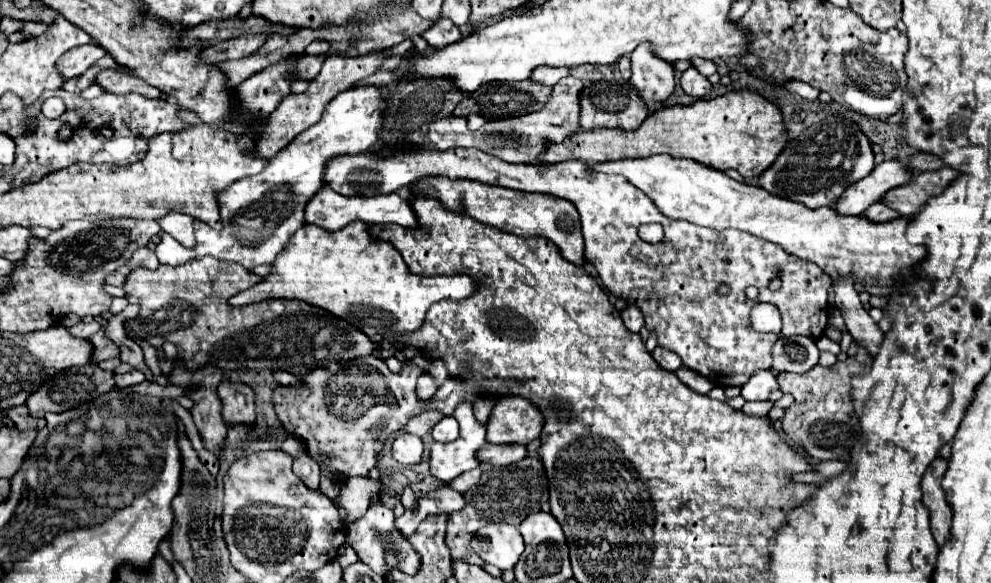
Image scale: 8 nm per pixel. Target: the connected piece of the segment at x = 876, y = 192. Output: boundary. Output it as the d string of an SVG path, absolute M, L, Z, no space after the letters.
M898 159L884 161L872 169L872 173L854 185L850 185L836 203L840 215L862 215L872 203L878 203L888 189L906 185L912 179L912 171Z

